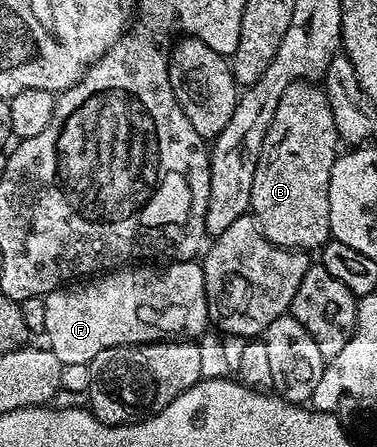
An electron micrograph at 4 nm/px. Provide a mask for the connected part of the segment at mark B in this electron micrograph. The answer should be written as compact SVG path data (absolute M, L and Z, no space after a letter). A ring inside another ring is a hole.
M314 81L293 83L288 89L284 89L280 105L272 117L272 125L268 125L260 157L256 161L250 198L250 211L258 220L259 229L264 233L264 237L268 237L268 241L272 241L277 247L321 249L331 238L328 185L336 152L339 150L337 147L340 147L338 130L325 90Z

